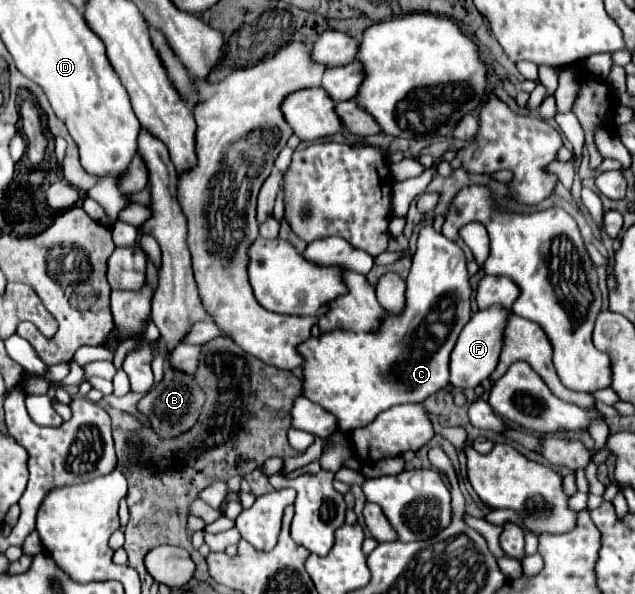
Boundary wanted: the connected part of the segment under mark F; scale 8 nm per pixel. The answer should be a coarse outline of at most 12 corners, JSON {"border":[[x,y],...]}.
{"border":[[509,313],[471,315],[451,353],[451,385],[475,389],[489,379]]}

